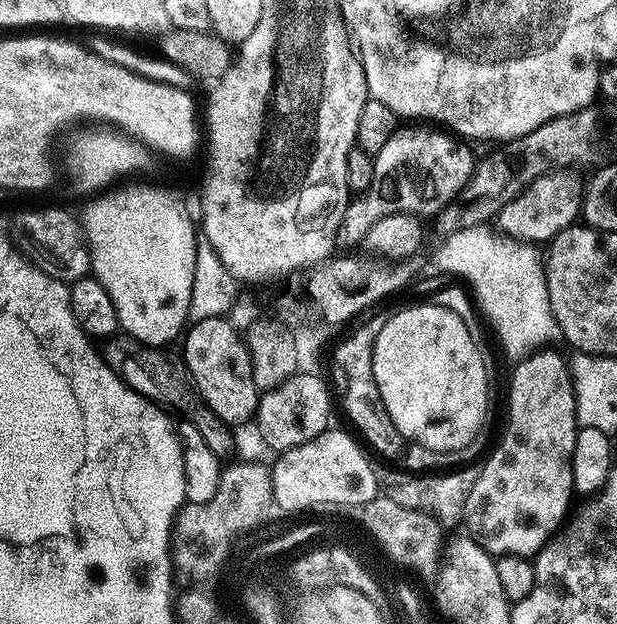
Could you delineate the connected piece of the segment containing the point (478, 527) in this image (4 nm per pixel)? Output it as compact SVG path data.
M544 350L532 357L517 361L510 376L510 421L506 433L494 453L485 457L482 473L468 494L464 525L480 533L480 547L491 556L524 556L533 558L550 540L553 540L571 509L570 498L575 497L572 478L572 454L579 430L577 402L573 378L567 357Z

